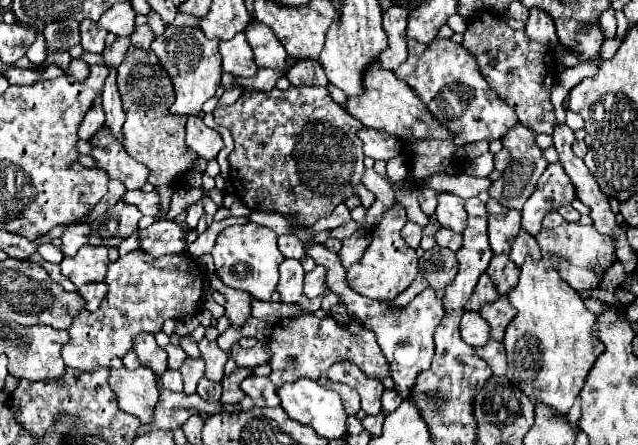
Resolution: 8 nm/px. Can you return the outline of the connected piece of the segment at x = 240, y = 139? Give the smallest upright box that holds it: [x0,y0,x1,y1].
[215,86,363,224]

